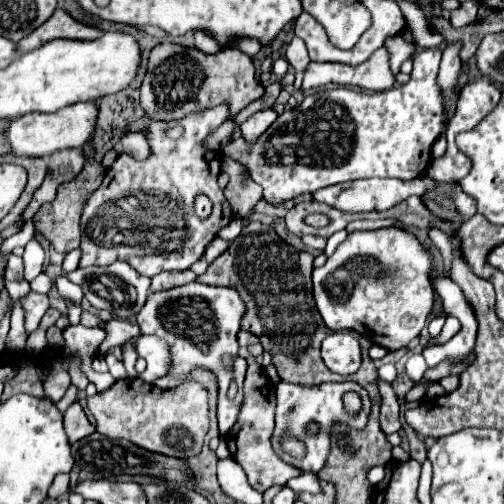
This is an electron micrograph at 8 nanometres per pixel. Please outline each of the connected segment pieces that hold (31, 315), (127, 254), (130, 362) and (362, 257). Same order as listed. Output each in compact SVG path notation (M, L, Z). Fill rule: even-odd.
M30 292L26 298L22 298L22 306L26 310L26 330L32 332L38 328L42 316L46 314L46 310L50 308L48 304L48 296L44 294L36 294L36 292Z
M220 104L180 120L160 122L142 116L126 126L126 132L140 132L148 138L150 158L134 160L128 154L120 154L108 168L100 188L88 196L80 218L80 268L124 260L136 272L152 278L166 270L186 270L202 258L204 248L216 238L218 230L232 220L232 210L218 186L220 152L212 152L212 166L204 156L210 154L204 148L204 140L226 120L230 120L230 106ZM174 124L184 128L180 140L164 136L164 130ZM196 192L206 194L212 202L212 214L206 220L200 220L188 204L188 200L194 200Z
M123 344L122 346L123 364L127 370L129 378L137 377L137 372L135 370L135 363L138 359L138 355L132 345Z
M380 228L372 232L354 232L336 248L324 266L312 272L312 294L324 324L332 332L356 330L370 342L386 350L400 350L414 340L424 328L424 320L434 308L436 292L430 284L434 258L424 246L404 228Z

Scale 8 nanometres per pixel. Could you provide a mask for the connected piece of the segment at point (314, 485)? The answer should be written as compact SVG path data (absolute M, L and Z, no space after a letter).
M304 472L304 474L300 474L298 478L292 478L292 480L288 480L286 482L286 486L288 488L292 488L296 494L298 492L312 492L312 494L316 494L320 488L318 488L318 476L316 474L308 474L308 472Z

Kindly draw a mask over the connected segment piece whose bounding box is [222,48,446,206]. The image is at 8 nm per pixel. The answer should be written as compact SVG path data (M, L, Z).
M440 48L418 50L410 80L384 92L334 88L306 96L298 108L284 110L256 144L248 146L238 138L222 152L250 170L272 206L348 180L420 178L430 164L430 148L446 124L444 96L436 82L440 54Z

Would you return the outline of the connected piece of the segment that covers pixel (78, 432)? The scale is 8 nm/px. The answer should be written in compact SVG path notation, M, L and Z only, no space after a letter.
M74 402L66 414L64 414L64 428L66 434L70 438L70 442L78 442L80 438L86 438L88 434L92 434L96 428L90 424L90 420L86 418L82 406L78 402Z

